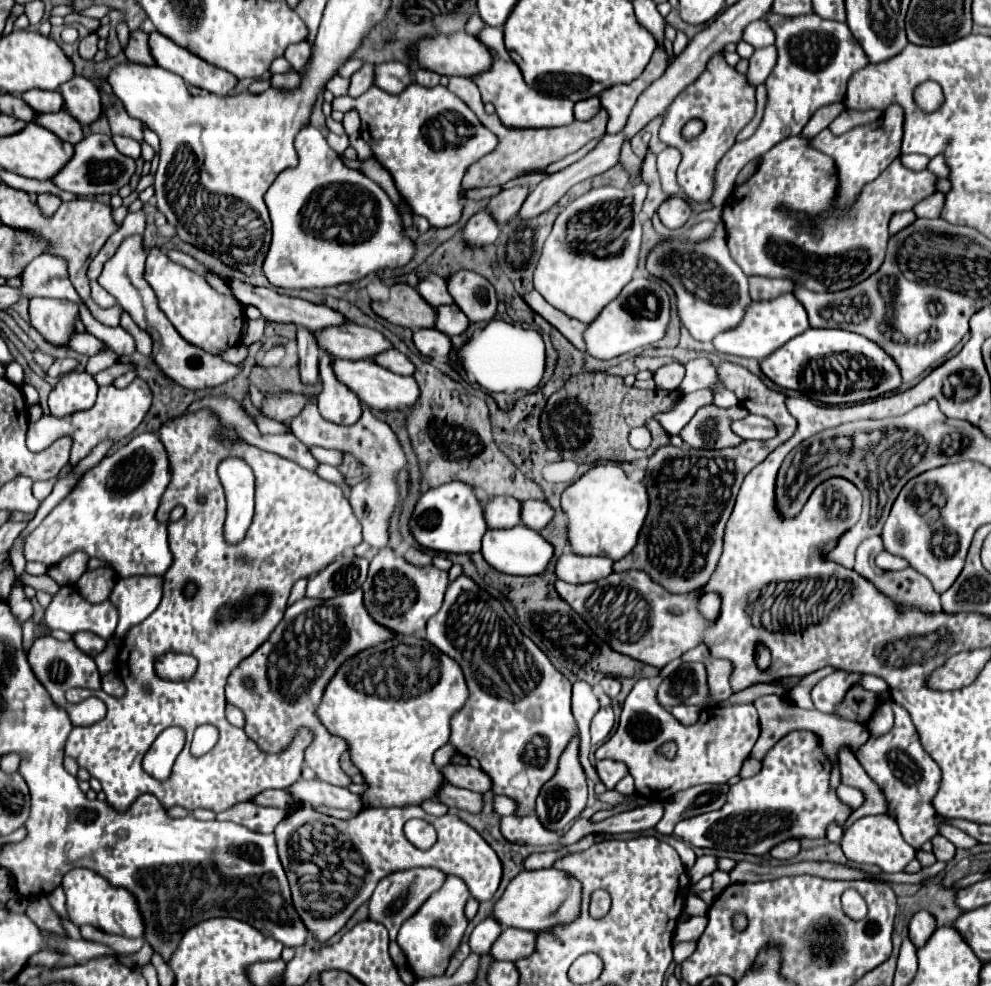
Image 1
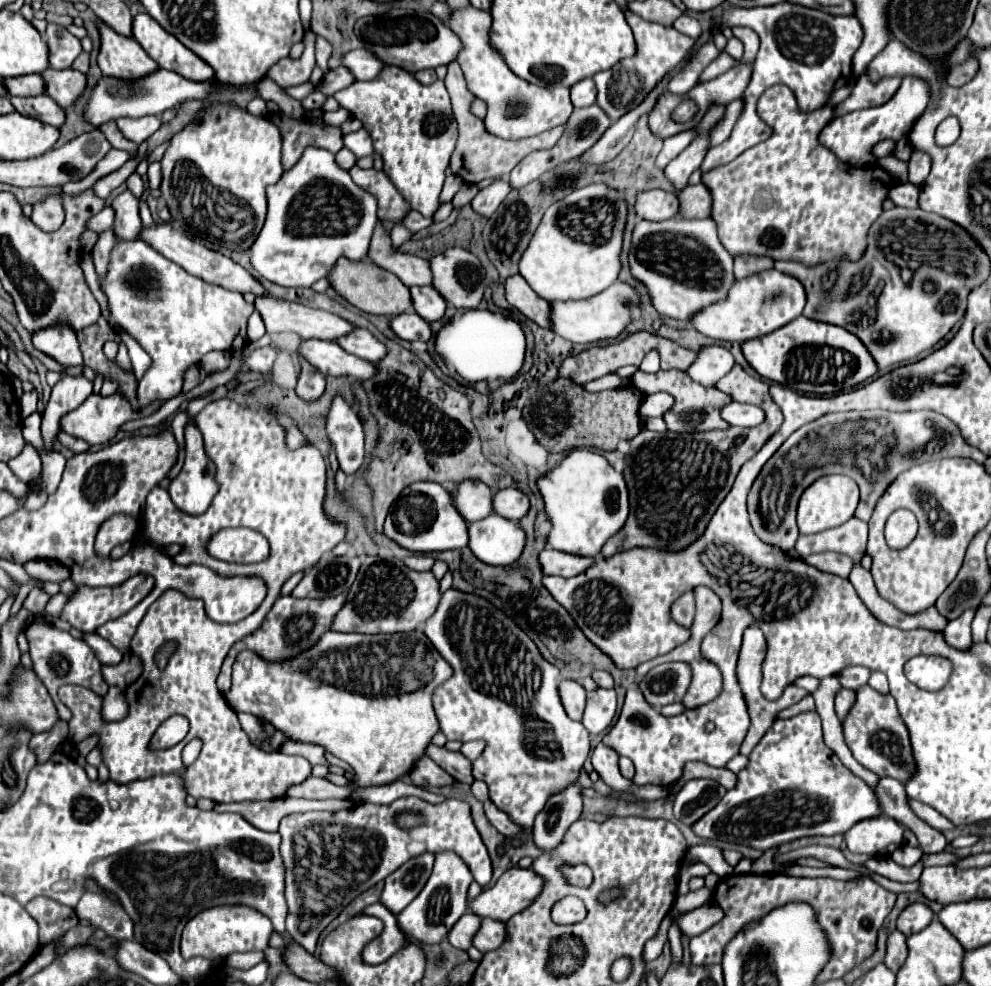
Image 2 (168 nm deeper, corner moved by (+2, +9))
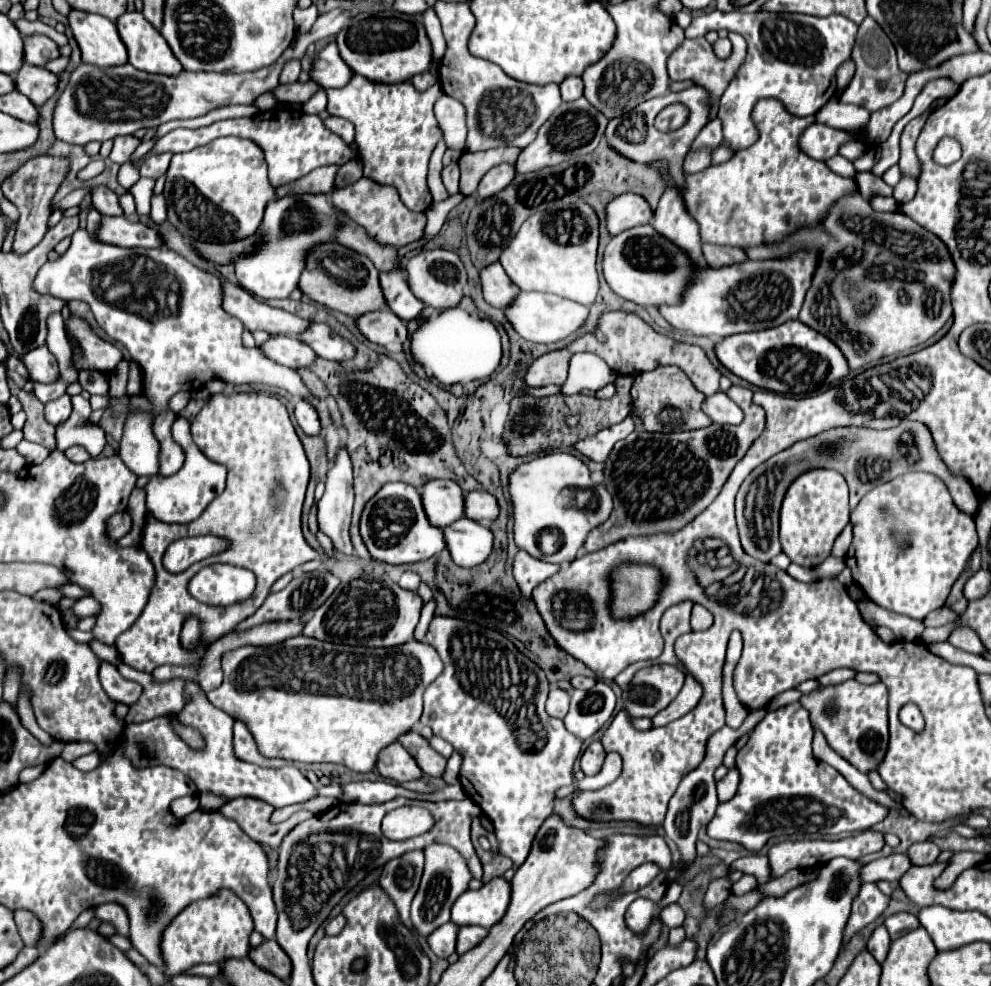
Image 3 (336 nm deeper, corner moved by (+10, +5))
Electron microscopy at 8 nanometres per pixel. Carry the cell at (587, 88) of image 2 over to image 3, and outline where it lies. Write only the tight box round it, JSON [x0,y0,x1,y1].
[560,77,584,101]

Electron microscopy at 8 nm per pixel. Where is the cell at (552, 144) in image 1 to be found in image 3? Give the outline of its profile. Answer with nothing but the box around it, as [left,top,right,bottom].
[460,147,520,197]

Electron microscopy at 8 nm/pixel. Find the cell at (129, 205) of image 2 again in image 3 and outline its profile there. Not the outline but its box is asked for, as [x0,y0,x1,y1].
[92,185,124,215]

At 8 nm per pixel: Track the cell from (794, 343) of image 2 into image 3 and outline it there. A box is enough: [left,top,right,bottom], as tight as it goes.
[714,319,848,395]

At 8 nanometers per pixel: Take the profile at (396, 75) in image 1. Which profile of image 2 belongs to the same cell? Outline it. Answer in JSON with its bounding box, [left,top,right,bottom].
[342,49,384,81]

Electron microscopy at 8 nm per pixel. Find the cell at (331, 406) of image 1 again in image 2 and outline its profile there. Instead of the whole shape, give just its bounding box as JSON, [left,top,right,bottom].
[326,395,364,473]

